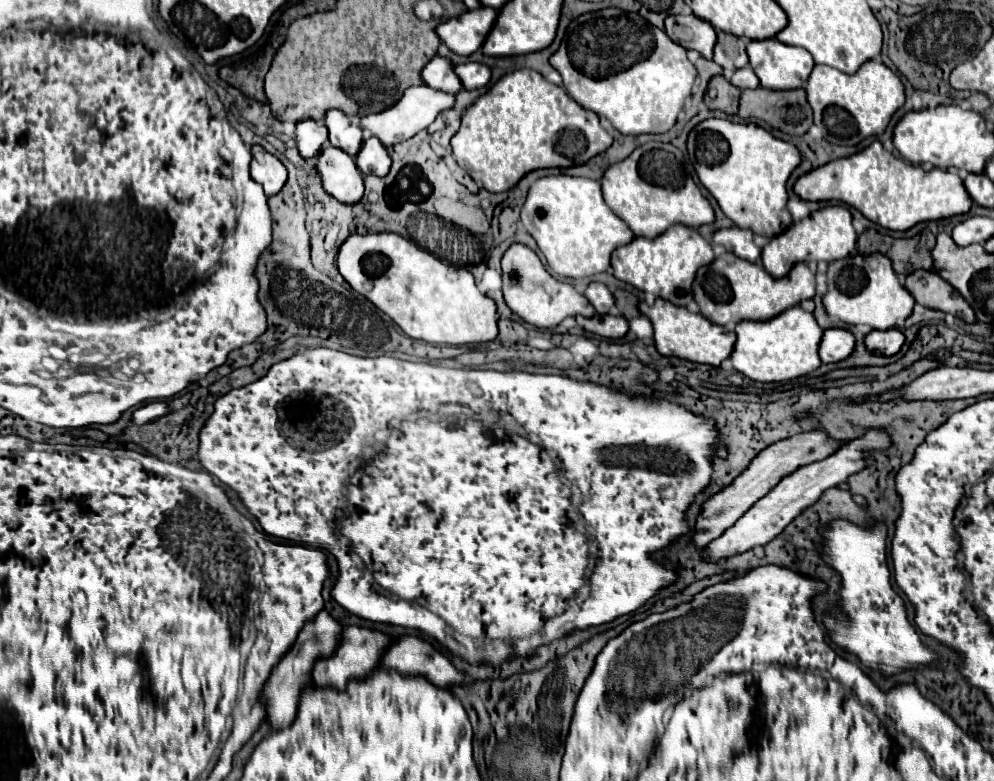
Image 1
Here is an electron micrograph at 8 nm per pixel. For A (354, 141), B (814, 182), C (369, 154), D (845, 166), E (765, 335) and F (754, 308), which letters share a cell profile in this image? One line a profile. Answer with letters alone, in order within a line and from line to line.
A
B D
C
E
F

